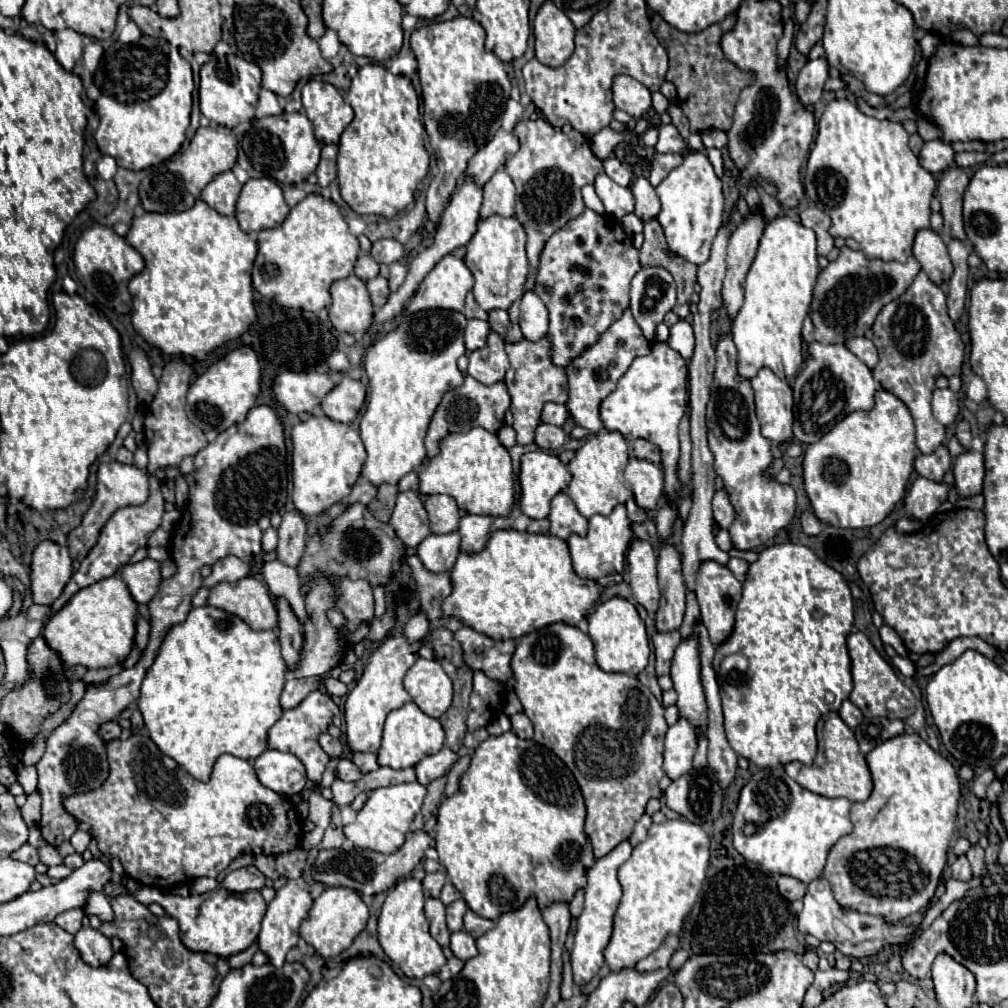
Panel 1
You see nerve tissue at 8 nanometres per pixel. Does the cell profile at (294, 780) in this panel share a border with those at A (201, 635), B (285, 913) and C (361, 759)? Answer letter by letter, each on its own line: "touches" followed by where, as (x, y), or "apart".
A: touches (260, 755)
B: apart
C: apart

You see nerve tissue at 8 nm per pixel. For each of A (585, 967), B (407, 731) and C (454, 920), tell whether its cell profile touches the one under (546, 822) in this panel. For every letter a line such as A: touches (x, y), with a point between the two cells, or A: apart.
A: touches (587, 872)
B: apart
C: touches (465, 903)

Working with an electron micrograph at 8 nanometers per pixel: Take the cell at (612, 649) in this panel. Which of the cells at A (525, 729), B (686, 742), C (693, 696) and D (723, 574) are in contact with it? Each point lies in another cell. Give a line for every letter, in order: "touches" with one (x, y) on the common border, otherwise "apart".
A: apart
B: apart
C: apart
D: apart

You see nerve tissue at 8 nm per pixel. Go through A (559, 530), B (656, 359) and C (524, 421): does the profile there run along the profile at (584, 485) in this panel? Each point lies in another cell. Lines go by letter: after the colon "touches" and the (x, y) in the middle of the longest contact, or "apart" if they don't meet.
A: touches (575, 506)
B: touches (620, 434)
C: apart

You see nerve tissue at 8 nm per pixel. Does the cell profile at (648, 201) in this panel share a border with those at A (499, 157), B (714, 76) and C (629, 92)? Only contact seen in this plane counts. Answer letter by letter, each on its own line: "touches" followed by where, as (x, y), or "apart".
A: apart
B: apart
C: apart

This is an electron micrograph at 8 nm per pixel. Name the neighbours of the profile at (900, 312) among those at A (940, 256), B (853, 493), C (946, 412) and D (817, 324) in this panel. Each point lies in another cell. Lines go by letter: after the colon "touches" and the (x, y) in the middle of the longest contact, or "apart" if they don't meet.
A: touches (930, 279)
B: touches (903, 403)
C: touches (932, 411)
D: touches (894, 299)

